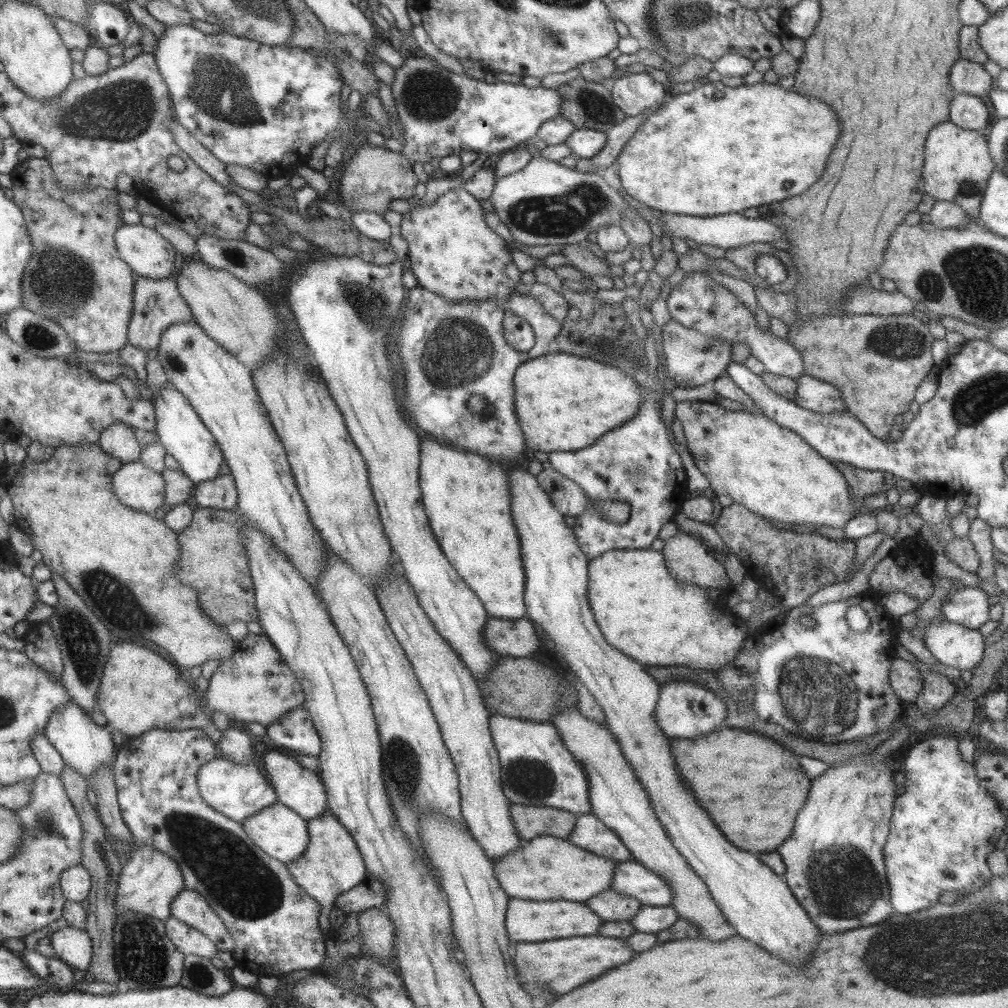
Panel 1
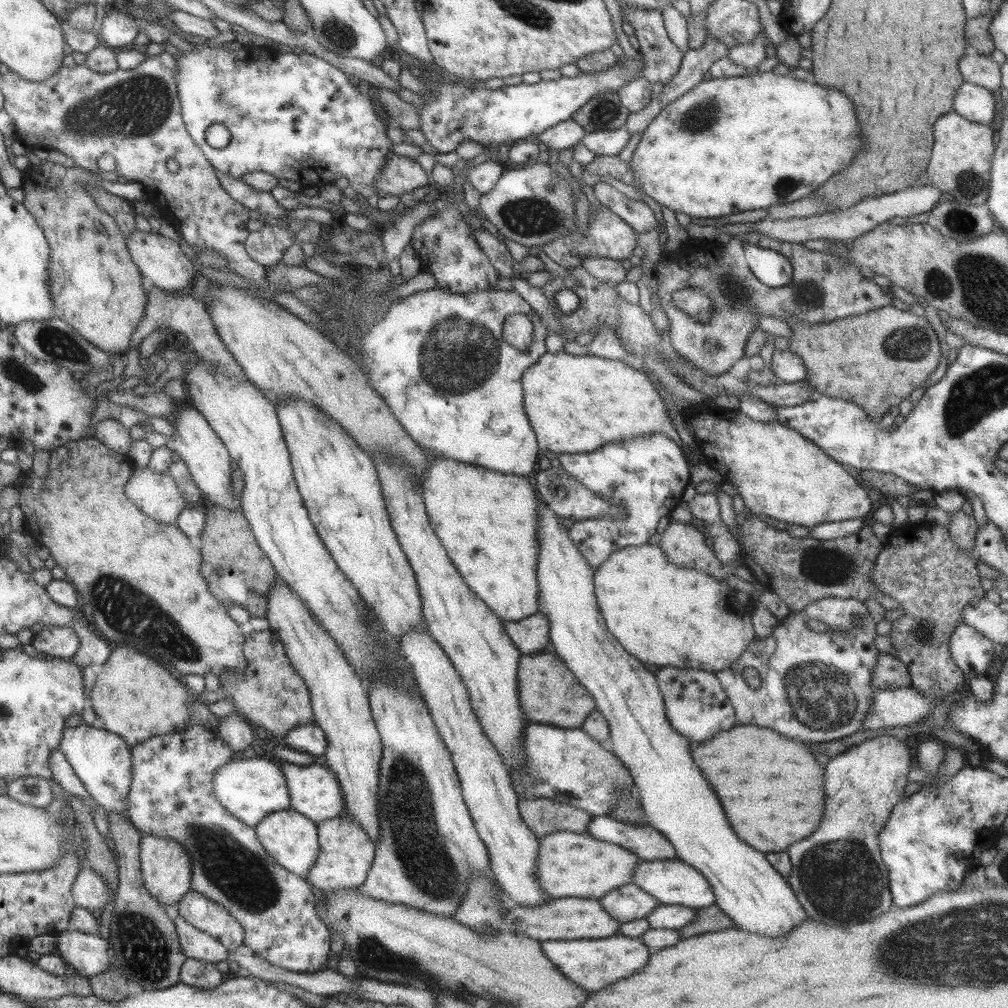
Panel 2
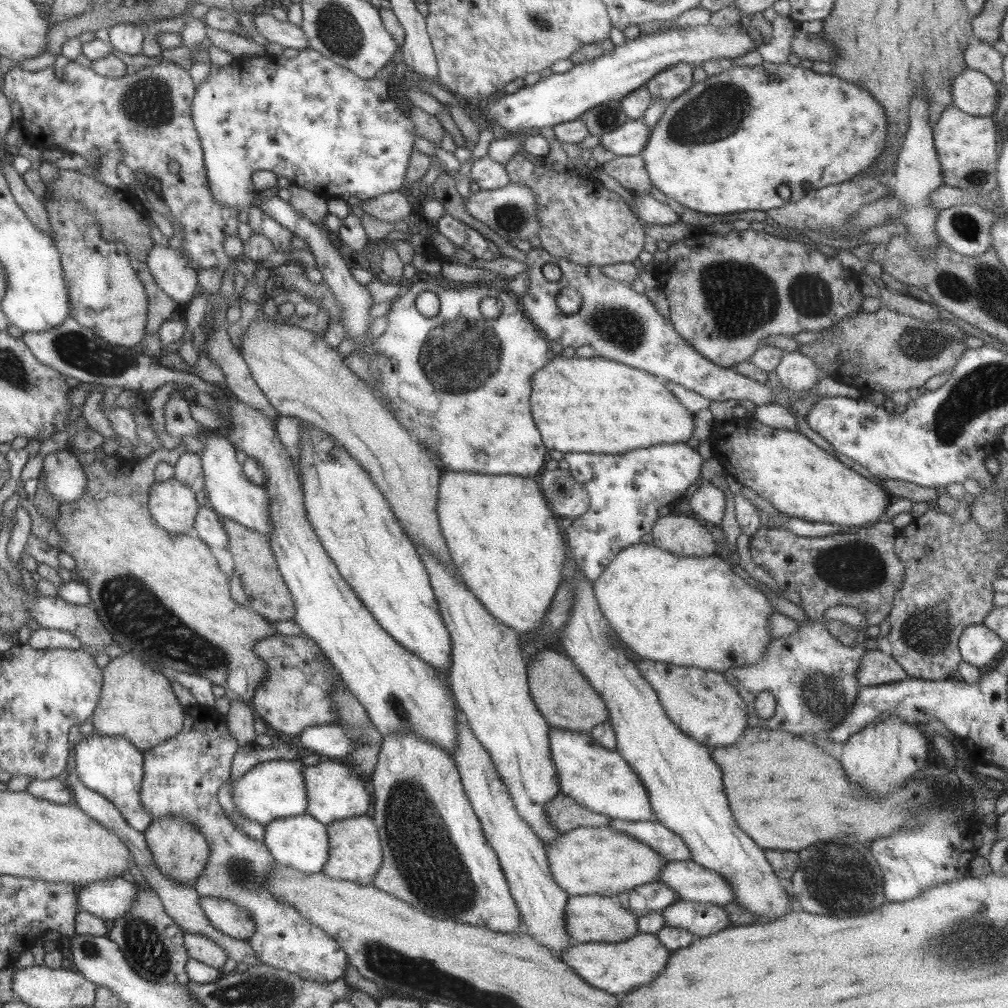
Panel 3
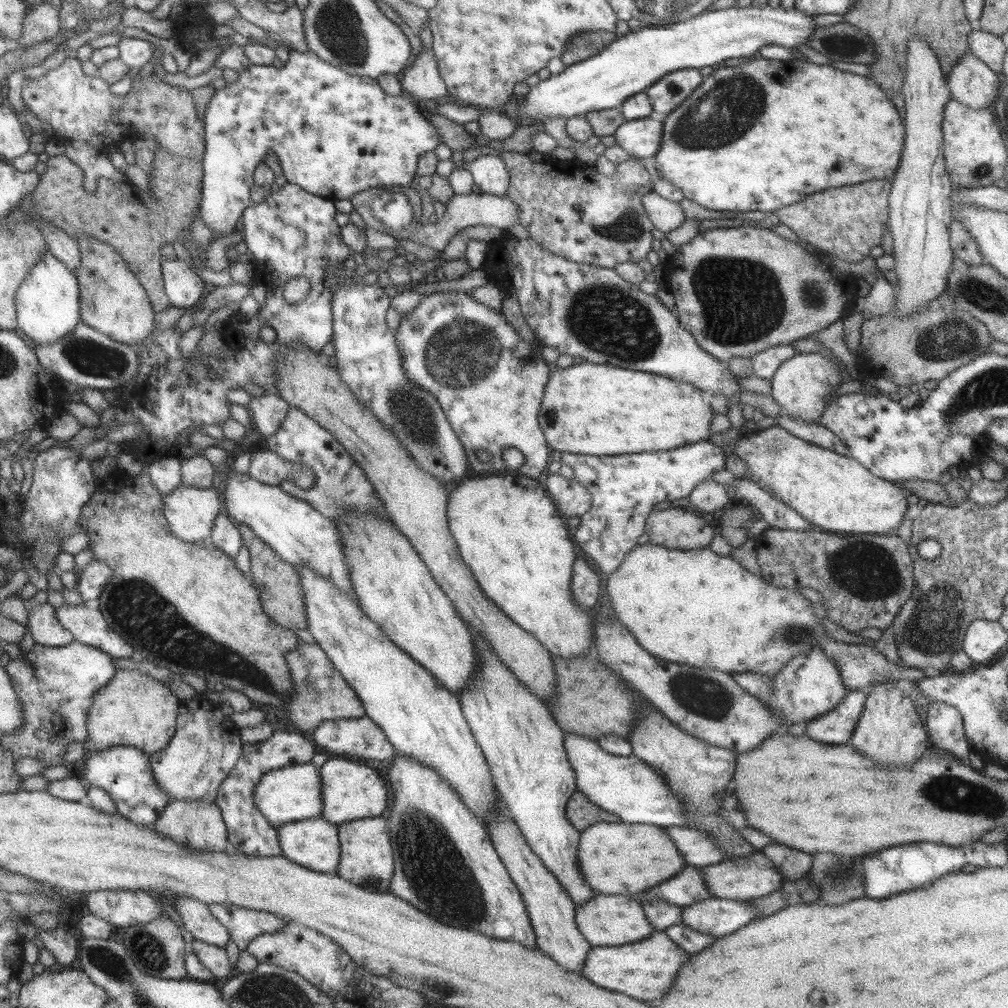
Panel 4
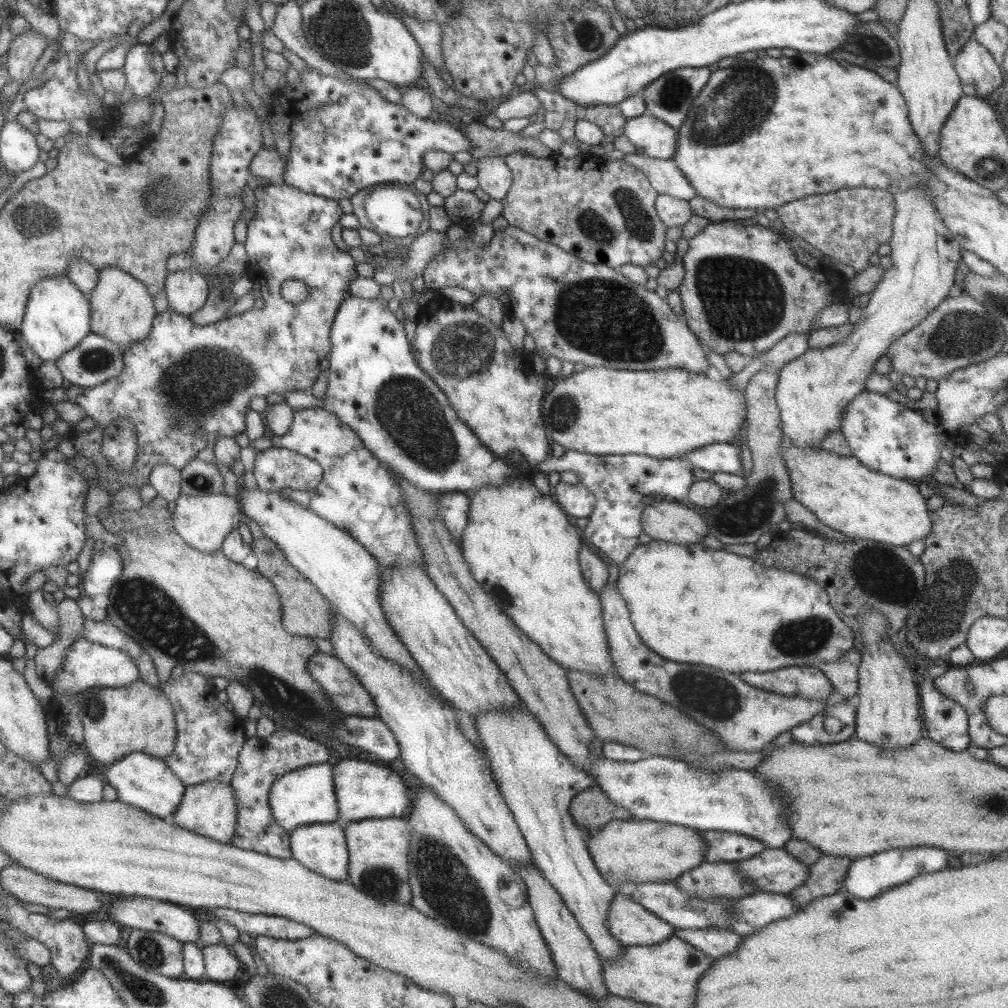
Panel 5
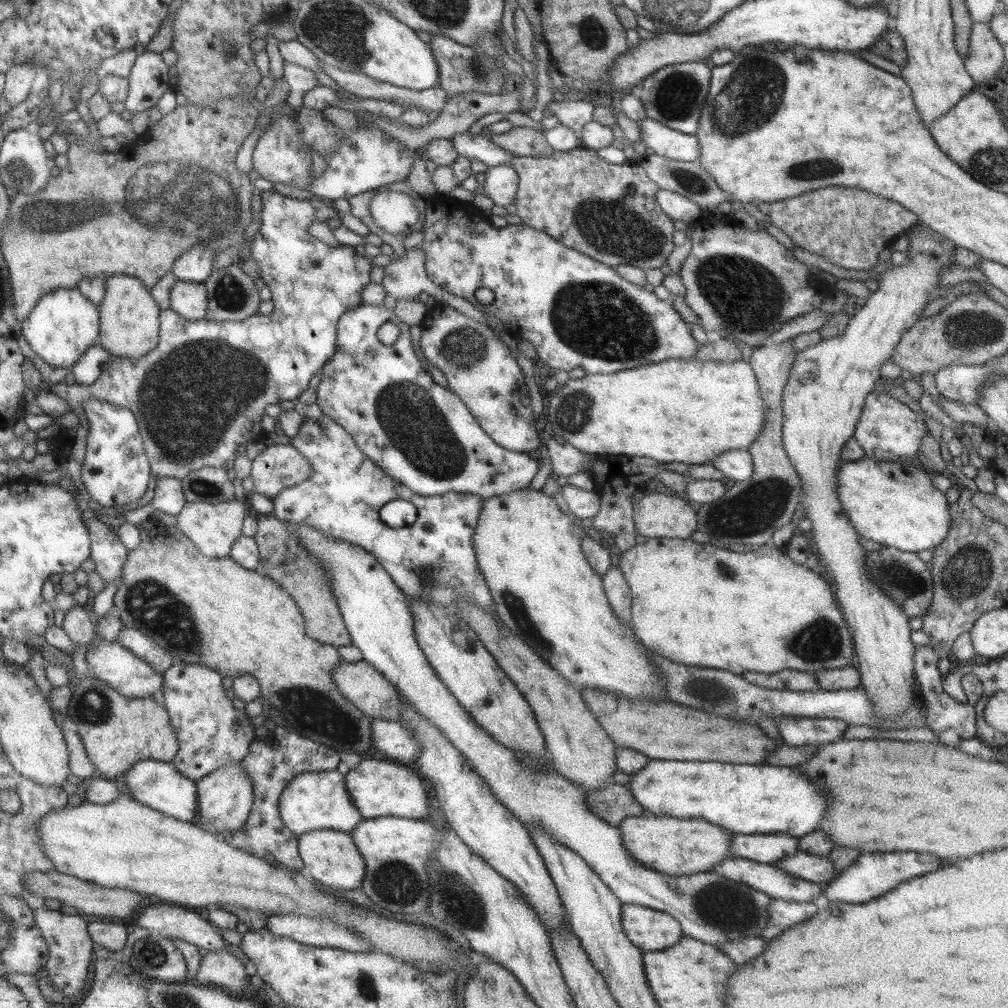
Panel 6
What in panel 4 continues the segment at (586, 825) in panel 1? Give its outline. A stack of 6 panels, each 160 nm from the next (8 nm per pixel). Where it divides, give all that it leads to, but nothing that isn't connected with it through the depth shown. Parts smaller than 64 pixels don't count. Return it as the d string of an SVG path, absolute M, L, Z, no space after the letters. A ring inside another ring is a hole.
M675 826L663 827L663 831L674 842L684 865L704 867L725 860L724 852L710 834Z

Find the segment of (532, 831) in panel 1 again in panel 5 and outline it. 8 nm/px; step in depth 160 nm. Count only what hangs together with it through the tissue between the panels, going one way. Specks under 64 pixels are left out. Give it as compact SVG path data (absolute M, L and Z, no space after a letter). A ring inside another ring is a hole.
M591 786L573 797L568 811L575 825L587 830L597 830L611 821L633 819L629 810L611 804L597 786Z

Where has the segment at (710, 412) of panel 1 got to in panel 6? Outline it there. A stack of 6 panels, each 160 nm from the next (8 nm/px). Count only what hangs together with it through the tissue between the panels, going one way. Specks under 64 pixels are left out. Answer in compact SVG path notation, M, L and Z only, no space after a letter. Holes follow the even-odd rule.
M865 455L854 461L844 461L844 463L839 464L834 470L834 477L836 483L834 484L834 489L836 490L836 497L842 512L846 514L849 519L850 525L855 529L855 532L859 537L867 538L867 540L873 540L883 547L893 547L897 550L902 550L903 552L914 552L917 553L919 550L933 550L941 541L945 538L946 530L949 528L949 513L948 513L948 503L945 501L945 495L943 492L939 491L931 485L931 477L933 474L926 472L922 469L920 465L919 456L915 456L913 460L873 460Z

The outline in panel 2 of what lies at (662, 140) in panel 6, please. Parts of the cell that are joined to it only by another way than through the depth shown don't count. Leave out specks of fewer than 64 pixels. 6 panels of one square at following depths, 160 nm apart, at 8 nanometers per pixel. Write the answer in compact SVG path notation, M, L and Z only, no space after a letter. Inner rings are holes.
M623 126L613 130L585 133L580 143L596 156L613 156L617 155L627 144L629 137L630 134Z

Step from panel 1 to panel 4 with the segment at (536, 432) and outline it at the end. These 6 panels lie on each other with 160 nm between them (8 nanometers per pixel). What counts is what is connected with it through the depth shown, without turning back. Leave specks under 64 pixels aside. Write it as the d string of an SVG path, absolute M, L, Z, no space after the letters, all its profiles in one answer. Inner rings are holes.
M576 360L573 362L573 366L567 366L565 368L552 365L549 380L547 380L543 389L537 421L542 433L545 434L544 438L547 440L547 446L552 450L558 450L560 453L613 456L616 454L644 453L645 451L654 450L671 450L694 442L712 440L708 436L709 422L711 422L711 416L715 412L711 411L705 397L706 395L701 390L697 390L694 386L680 380L673 380L666 376L659 376L658 374L641 374L641 371L638 370L625 370L625 368L619 368L618 366L609 366L607 363L593 364Z

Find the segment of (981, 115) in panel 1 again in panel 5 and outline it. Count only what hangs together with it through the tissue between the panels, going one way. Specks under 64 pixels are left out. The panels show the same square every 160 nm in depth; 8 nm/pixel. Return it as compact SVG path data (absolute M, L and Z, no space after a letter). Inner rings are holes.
M973 37L952 57L953 68L964 94L985 98L1003 82L1002 67Z

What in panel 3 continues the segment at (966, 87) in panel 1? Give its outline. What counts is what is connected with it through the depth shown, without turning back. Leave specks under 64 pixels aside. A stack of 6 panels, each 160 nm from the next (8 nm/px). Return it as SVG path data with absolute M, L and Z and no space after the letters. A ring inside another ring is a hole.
M978 39L969 43L963 53L966 68L978 70L998 86L1002 81L1002 57L991 44Z

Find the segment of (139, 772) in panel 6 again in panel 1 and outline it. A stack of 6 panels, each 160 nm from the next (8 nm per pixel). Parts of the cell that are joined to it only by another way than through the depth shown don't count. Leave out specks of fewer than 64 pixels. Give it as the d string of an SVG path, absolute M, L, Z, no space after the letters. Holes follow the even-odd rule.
M67 703L53 709L49 713L42 734L61 756L63 763L85 780L99 768L112 770L113 759L117 752L111 741L111 733L105 727L95 725L80 706Z

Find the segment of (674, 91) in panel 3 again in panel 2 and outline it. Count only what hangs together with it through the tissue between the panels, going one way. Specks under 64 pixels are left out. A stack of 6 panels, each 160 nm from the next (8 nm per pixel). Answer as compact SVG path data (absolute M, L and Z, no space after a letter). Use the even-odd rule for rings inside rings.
M625 3L619 5L620 12L624 15L624 22L628 22L634 30L634 37L637 38L642 56L642 69L639 73L649 84L667 84L679 68L683 52L681 52L667 36L663 26L662 14L659 9L644 9L643 7L630 7Z

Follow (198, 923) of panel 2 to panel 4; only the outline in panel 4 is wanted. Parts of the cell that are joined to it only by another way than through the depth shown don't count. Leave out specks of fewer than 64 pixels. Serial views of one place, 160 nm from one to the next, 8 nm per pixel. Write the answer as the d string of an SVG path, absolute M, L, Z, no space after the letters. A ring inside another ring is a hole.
M208 904L209 912L222 924L239 950L259 935L271 934L284 925L284 919L277 915L229 904Z

